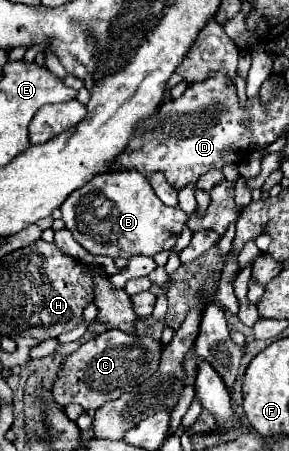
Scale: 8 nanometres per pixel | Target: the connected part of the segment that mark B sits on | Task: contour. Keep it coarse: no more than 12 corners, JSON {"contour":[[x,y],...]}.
{"contour":[[137,170],[69,194],[65,228],[89,254],[155,256],[187,220]]}

